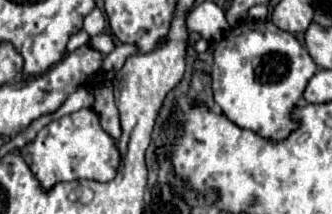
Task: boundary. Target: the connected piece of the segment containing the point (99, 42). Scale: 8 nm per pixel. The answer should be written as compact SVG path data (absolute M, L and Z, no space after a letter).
M97 34L97 36L93 36L93 38L89 40L89 44L91 44L95 50L99 50L101 54L109 54L109 52L115 48L113 38L107 36L107 34Z

